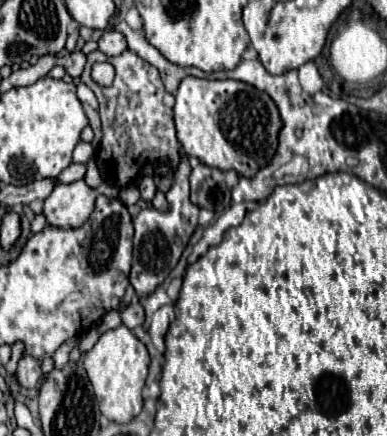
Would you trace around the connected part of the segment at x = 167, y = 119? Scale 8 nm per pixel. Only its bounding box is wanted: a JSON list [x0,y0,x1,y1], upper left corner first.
[81,49,179,188]

